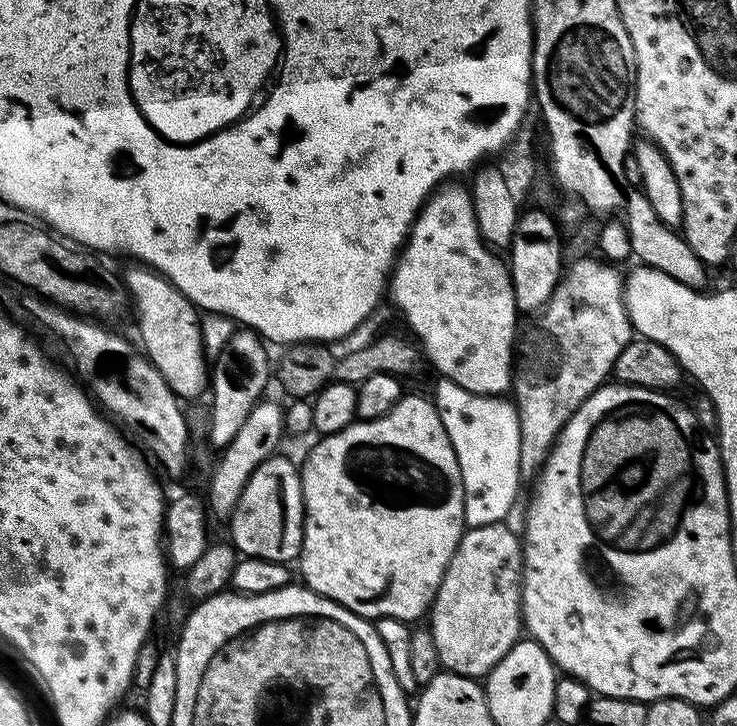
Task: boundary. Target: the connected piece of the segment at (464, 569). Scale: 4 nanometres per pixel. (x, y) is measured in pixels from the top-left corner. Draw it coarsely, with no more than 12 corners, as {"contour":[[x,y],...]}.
{"contour":[[468,528],[432,601],[443,667],[487,677],[522,636],[522,540]]}

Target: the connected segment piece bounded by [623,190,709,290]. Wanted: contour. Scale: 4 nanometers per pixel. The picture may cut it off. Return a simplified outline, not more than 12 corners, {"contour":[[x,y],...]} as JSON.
{"contour":[[643,191],[625,198],[632,256],[697,290],[709,269]]}

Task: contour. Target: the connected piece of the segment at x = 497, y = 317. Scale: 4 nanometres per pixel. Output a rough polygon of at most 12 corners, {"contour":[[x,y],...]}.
{"contour":[[443,188],[390,273],[443,379],[512,382],[512,277]]}

